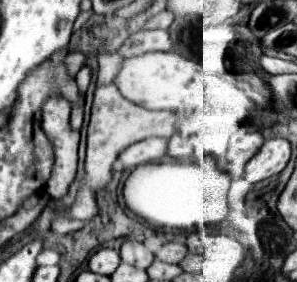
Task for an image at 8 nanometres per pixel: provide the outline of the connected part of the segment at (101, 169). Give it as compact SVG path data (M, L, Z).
M109 84L101 86L95 90L95 100L91 108L91 122L87 128L87 158L85 158L85 182L77 194L77 200L67 208L69 218L79 218L79 220L91 220L97 214L97 202L95 202L95 192L105 188L105 184L111 180L111 164L117 160L121 150L125 150L129 144L135 144L139 140L159 136L159 138L171 138L174 134L187 137L187 134L179 132L179 122L185 120L185 115L169 110L147 110L141 108L129 100L125 100L119 90Z

